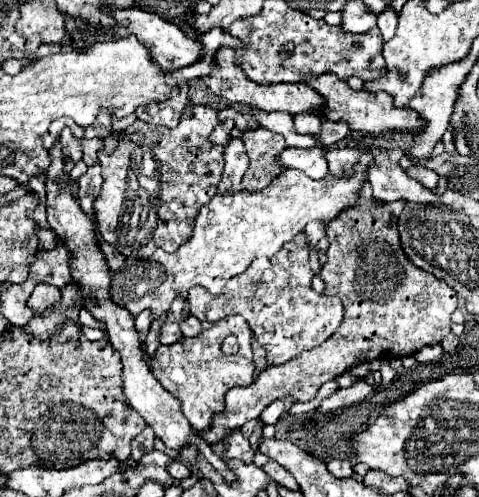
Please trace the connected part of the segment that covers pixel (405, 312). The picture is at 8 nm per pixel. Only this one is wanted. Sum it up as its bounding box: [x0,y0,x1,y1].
[202,183,458,443]

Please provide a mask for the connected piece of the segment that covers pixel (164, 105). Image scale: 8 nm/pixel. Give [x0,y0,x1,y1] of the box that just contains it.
[136,83,188,127]

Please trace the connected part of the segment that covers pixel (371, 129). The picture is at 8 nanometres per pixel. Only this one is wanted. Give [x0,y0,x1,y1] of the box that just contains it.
[308,75,424,135]

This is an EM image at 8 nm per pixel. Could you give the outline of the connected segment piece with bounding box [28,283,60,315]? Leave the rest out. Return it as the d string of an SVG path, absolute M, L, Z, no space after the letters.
M42 283L40 287L36 287L36 291L34 291L34 295L32 295L28 305L32 307L34 313L42 315L58 299L60 299L60 289L58 287L44 287L44 283Z

